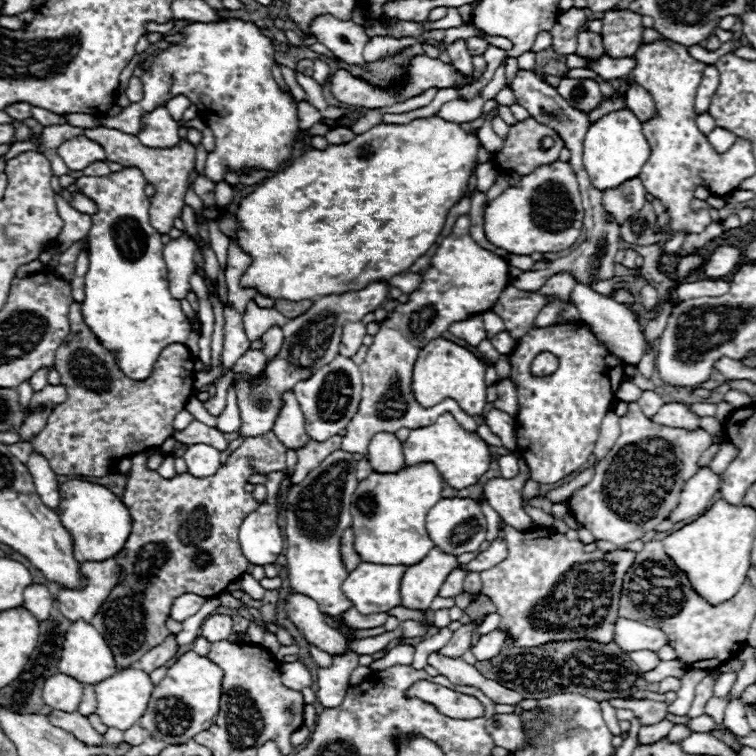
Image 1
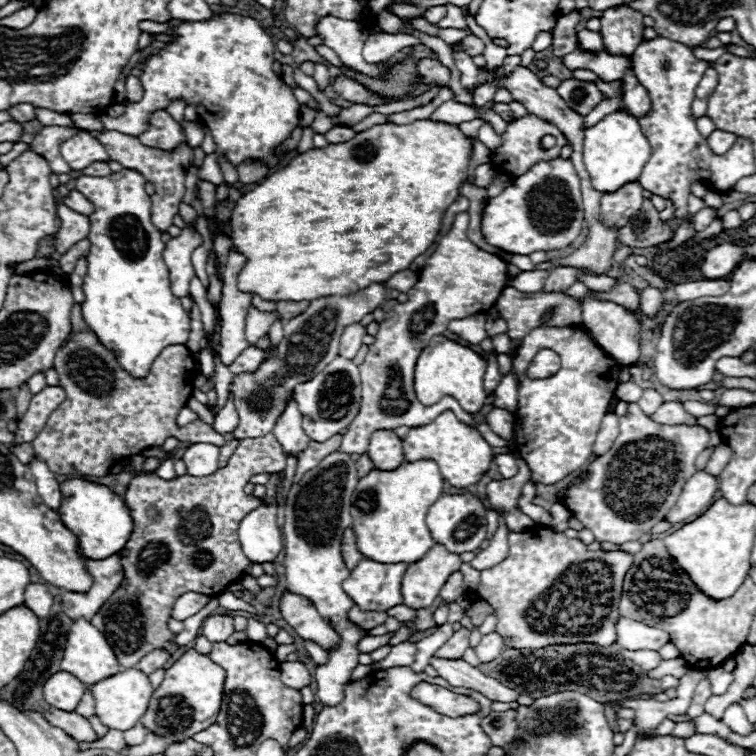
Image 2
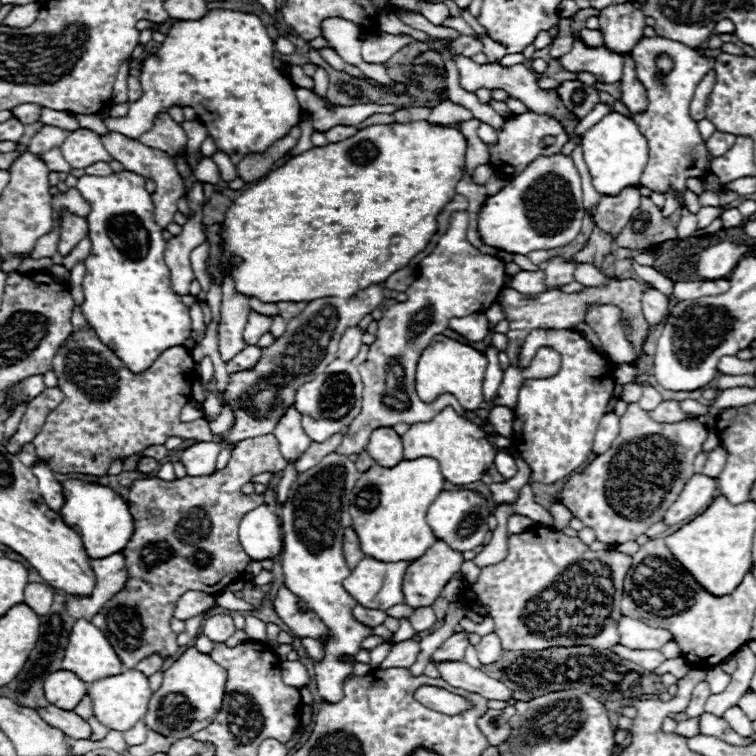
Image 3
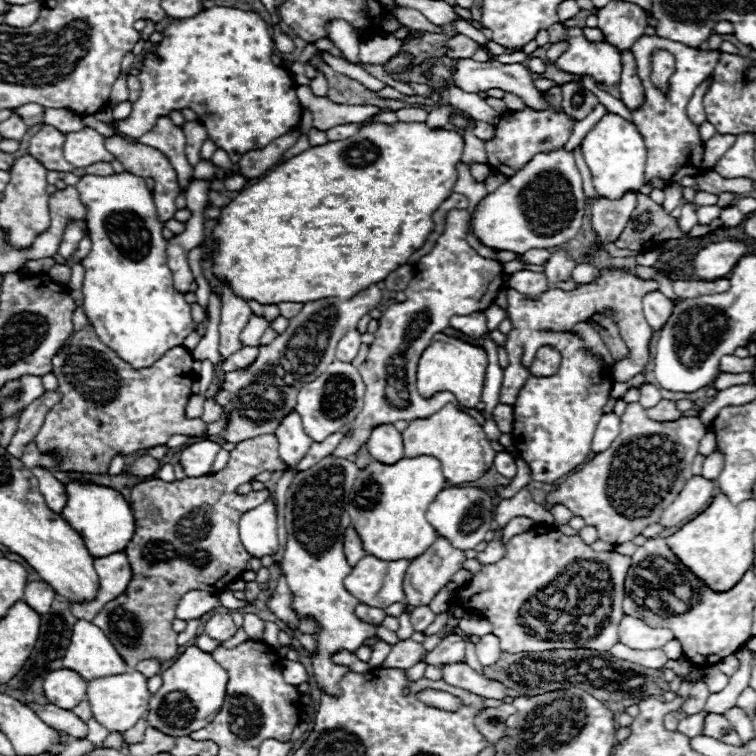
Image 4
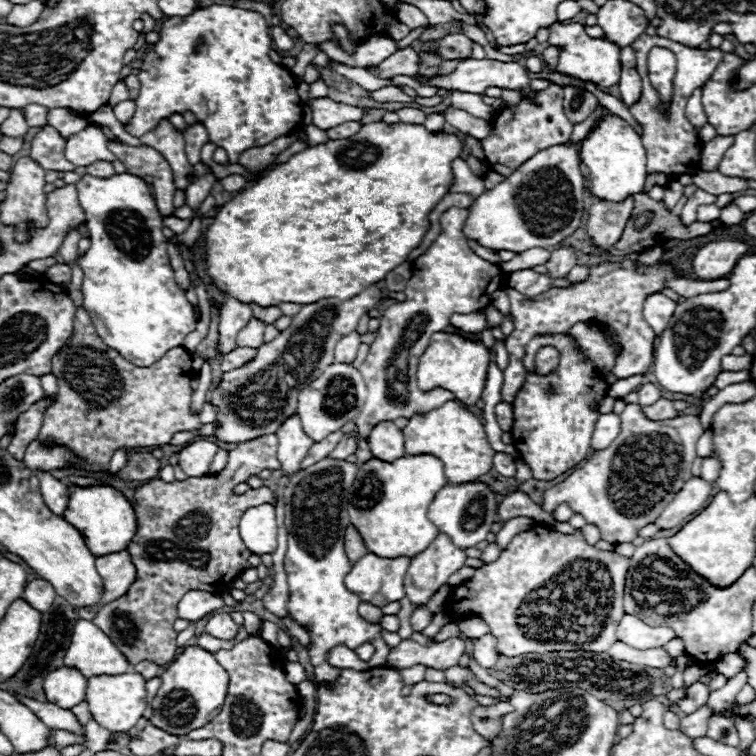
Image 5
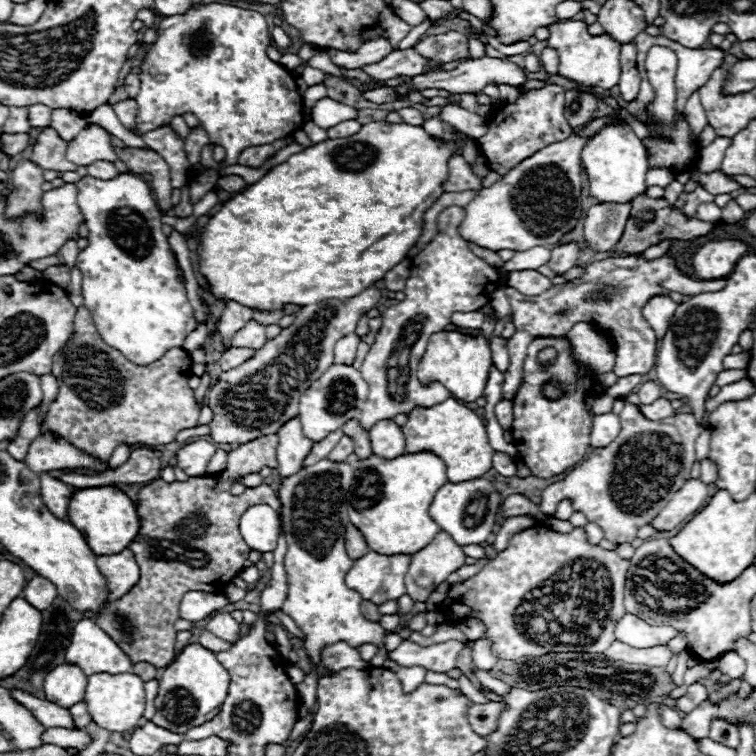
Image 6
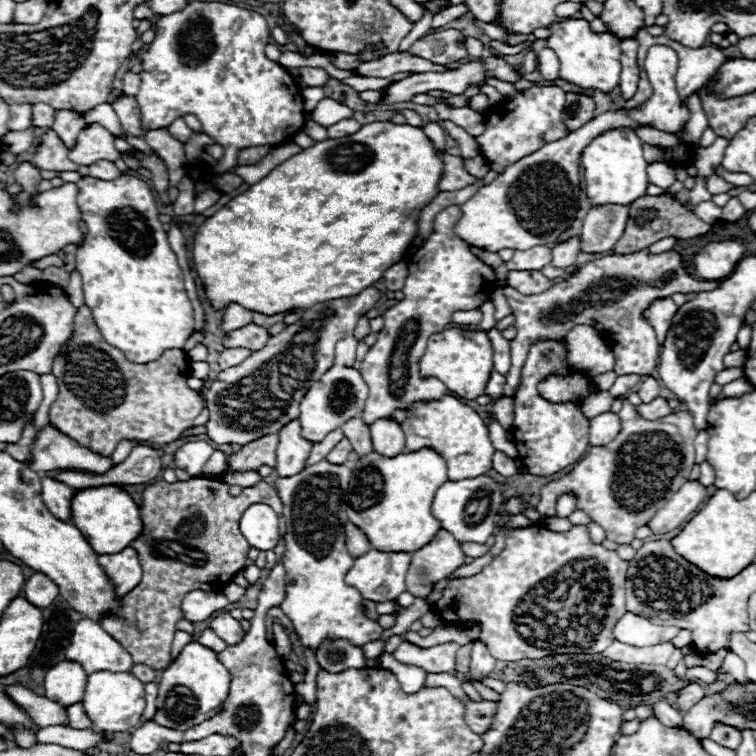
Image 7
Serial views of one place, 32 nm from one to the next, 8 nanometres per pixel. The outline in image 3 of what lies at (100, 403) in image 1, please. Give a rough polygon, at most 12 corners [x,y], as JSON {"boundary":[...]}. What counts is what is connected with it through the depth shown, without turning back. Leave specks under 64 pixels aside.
{"boundary":[[78,306],[52,362],[64,400],[32,440],[52,472],[104,476],[170,436],[196,378],[184,346],[134,374]]}

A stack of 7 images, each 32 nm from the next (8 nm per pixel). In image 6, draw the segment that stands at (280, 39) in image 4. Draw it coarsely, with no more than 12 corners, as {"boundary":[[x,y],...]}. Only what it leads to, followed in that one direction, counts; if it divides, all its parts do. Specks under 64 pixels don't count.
{"boundary":[[279,26],[270,35],[277,48],[287,48],[291,38]]}

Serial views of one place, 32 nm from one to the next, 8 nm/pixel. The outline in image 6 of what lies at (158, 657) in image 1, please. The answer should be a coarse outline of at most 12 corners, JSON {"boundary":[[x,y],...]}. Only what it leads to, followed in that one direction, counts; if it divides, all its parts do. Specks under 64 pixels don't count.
{"boundary":[[134,664],[136,672],[144,682],[154,680],[158,670],[148,664]]}

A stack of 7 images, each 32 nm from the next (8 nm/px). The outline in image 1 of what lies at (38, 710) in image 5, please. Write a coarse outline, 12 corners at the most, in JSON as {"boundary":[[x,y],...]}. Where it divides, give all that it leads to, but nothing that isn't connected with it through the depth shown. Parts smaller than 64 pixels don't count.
{"boundary":[[52,710],[48,720],[74,734],[80,742],[100,744],[86,716]]}

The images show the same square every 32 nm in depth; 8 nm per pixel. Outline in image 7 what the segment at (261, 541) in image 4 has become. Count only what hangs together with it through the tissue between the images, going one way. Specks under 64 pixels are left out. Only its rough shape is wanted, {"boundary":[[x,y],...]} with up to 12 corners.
{"boundary":[[252,504],[240,518],[250,546],[278,544],[278,514],[268,504]]}

